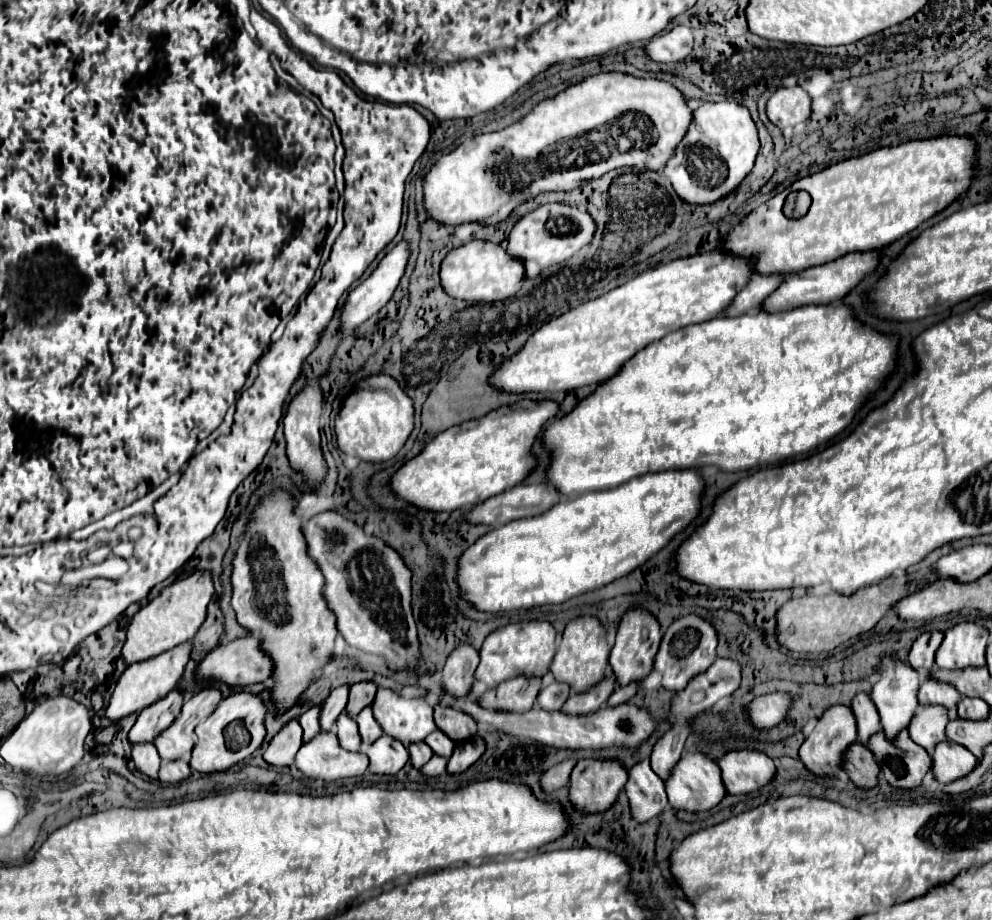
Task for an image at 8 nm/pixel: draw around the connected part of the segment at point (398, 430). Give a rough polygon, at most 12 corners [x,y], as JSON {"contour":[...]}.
{"contour":[[388,374],[356,384],[334,420],[344,454],[392,460],[414,406]]}

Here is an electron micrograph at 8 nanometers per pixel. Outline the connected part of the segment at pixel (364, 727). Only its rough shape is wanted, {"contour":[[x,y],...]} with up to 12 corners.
{"contour":[[372,706],[356,716],[364,748],[382,736]]}

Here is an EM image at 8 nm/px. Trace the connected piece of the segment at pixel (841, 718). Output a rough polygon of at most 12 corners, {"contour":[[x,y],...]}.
{"contour":[[830,706],[800,748],[804,766],[832,776],[856,742],[850,706]]}

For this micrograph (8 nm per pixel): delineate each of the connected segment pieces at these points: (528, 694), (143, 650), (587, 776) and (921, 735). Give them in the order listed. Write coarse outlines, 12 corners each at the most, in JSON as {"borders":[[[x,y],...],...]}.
{"borders":[[[510,678],[480,696],[484,708],[526,712],[542,678]],[[196,570],[166,586],[128,626],[126,664],[194,638],[214,596]],[[582,760],[570,798],[608,810],[628,778],[620,760]],[[944,706],[916,708],[908,732],[932,754],[946,738]]]}

